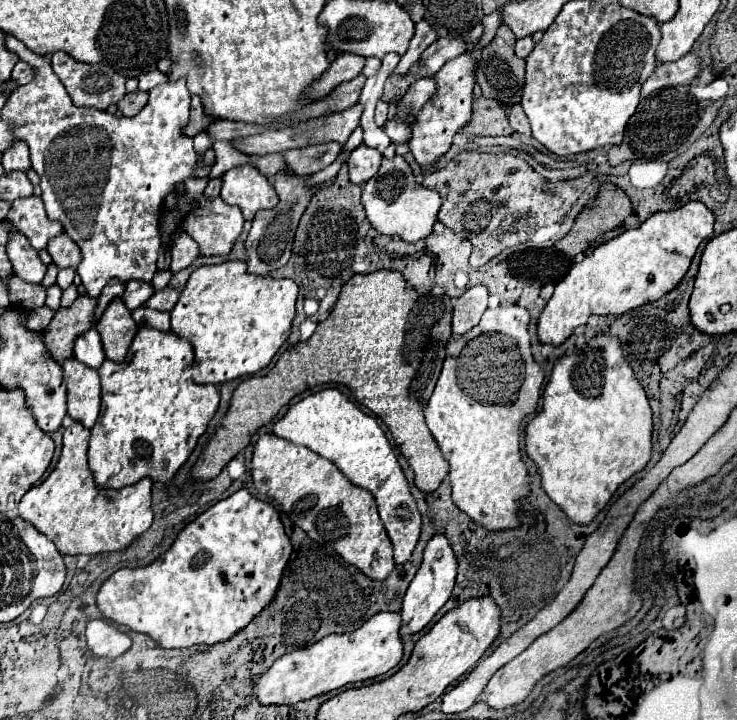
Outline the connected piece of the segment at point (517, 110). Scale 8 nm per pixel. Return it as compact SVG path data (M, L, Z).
M520 105L506 107L506 113L508 113L510 127L512 127L516 133L530 135L530 121L528 121L528 117L526 117L526 113L522 111L522 107L520 107Z

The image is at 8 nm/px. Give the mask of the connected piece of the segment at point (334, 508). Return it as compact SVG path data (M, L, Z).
M264 433L254 445L252 455L254 487L280 503L282 511L302 527L310 539L330 545L346 563L362 569L368 577L382 581L396 567L392 543L380 521L374 497L362 487L352 485L336 465L308 447L284 441L274 433Z

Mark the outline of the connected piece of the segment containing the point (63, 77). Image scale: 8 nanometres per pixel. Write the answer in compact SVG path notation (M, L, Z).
M56 51L52 55L52 67L54 67L54 73L58 75L58 79L64 83L64 87L66 87L66 91L72 97L72 101L74 101L76 107L92 107L92 109L106 111L108 105L118 103L126 95L126 87L124 87L126 77L118 75L108 65L88 65L88 63L80 63L80 61L74 61L68 53Z

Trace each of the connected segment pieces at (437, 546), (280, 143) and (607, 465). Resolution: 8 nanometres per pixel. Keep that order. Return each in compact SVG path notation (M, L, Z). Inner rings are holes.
M434 535L426 545L422 565L420 565L418 573L414 575L414 579L412 579L412 583L410 583L410 587L404 595L404 601L402 601L402 611L400 611L400 615L402 615L400 635L402 637L414 635L420 629L424 629L432 621L432 617L440 611L440 607L448 601L448 597L454 589L456 569L458 569L458 561L452 553L452 547L450 547L448 539L444 535Z
M360 103L352 105L350 109L344 109L340 113L330 113L328 117L318 117L312 121L306 121L298 127L282 127L282 129L264 129L262 133L256 135L248 135L248 137L236 137L230 143L246 153L246 155L268 155L268 153L282 153L288 149L298 149L298 147L308 147L308 145L318 145L318 143L330 143L336 141L340 145L344 145L348 141L348 137L352 135L352 131L360 125L360 115L362 115L364 107Z
M596 333L584 349L556 361L544 391L542 411L526 427L526 453L538 465L548 497L578 525L592 523L612 499L614 491L646 467L652 457L652 409L634 371L622 357L618 341Z

